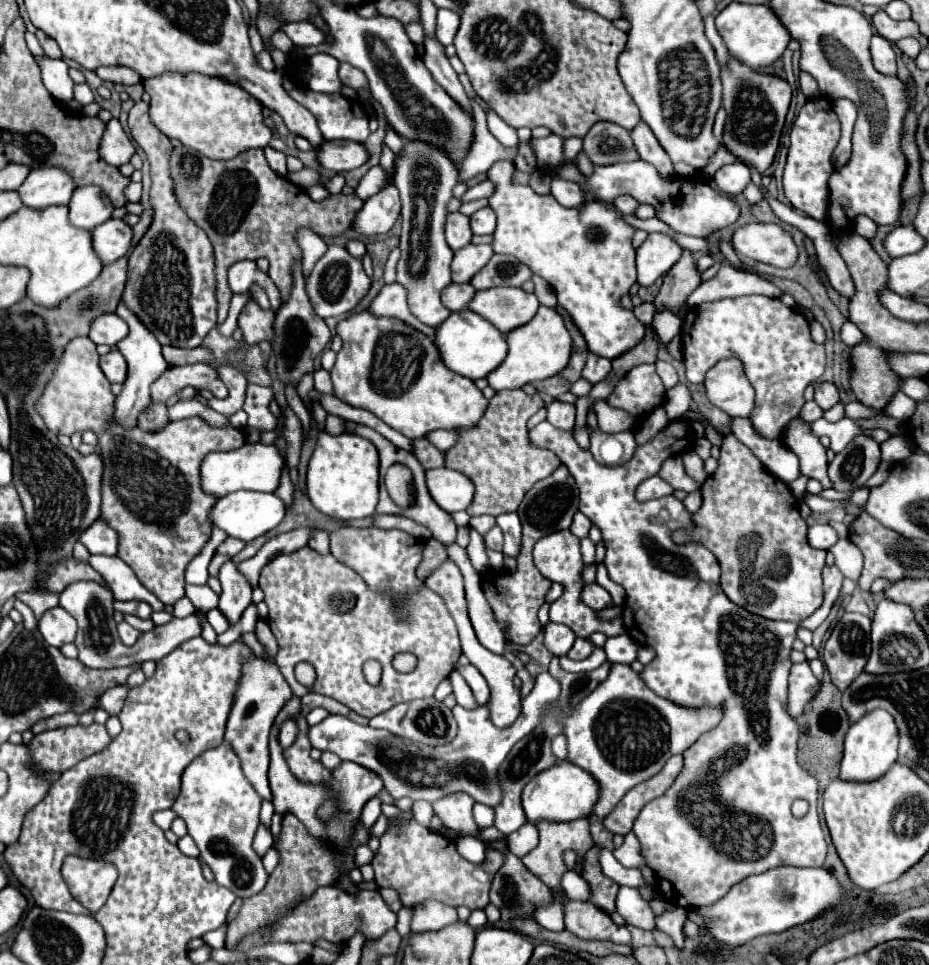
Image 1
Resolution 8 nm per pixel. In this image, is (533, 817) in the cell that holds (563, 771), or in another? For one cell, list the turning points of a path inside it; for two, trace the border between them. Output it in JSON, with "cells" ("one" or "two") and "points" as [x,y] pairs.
{"cells":"one","points":[[550,794]]}

